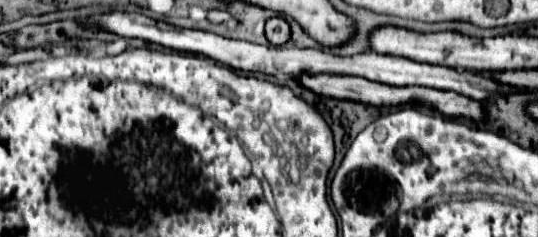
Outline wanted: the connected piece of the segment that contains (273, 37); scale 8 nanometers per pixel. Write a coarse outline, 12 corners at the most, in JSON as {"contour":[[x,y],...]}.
{"contour":[[284,17],[266,21],[266,39],[282,45],[290,37],[290,25]]}

